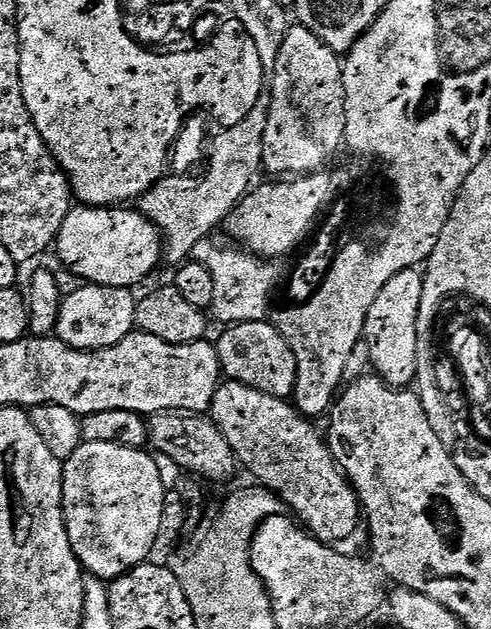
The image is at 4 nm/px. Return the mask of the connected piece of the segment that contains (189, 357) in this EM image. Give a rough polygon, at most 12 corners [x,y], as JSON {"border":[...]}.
{"border":[[133,331],[58,348],[58,403],[202,414],[220,385],[209,339]]}

